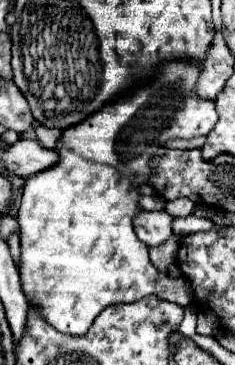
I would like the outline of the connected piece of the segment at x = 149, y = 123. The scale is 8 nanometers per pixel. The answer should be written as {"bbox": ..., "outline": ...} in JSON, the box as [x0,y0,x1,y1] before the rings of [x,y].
{"bbox":[16,61,218,335],"outline":[[[164,61],[156,75],[136,83],[130,91],[94,111],[78,125],[64,129],[56,141],[56,147],[52,149],[56,151],[58,161],[26,179],[16,215],[22,243],[22,259],[18,265],[20,279],[30,303],[40,307],[42,317],[54,329],[62,333],[84,335],[94,317],[106,309],[106,305],[132,303],[146,295],[158,295],[178,305],[192,303],[192,291],[184,277],[170,279],[150,263],[148,247],[140,245],[140,239],[136,237],[134,219],[142,211],[138,203],[142,197],[138,185],[148,183],[154,173],[150,167],[154,151],[150,149],[158,149],[170,139],[206,137],[218,121],[214,101],[196,93],[198,77],[200,67],[194,61]]]}

